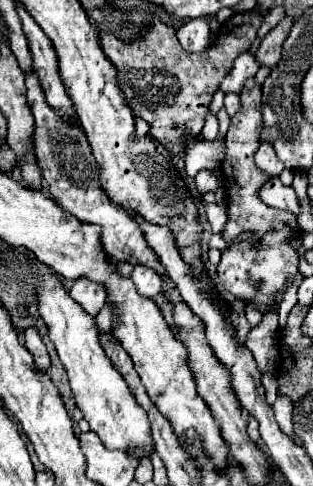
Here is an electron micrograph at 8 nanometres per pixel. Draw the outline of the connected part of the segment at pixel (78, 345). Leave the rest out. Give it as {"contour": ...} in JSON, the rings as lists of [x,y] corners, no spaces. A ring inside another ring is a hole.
{"contour":[[[55,277],[45,279],[43,287],[37,289],[37,297],[39,313],[49,327],[49,339],[53,341],[59,359],[69,375],[75,405],[83,411],[87,423],[91,425],[91,431],[99,435],[107,449],[121,449],[133,457],[137,455],[137,451],[143,451],[141,457],[149,457],[151,447],[155,445],[151,437],[151,423],[147,419],[147,413],[137,405],[121,373],[105,355],[99,343],[95,317],[85,315],[85,309],[69,297],[69,293]]]}

